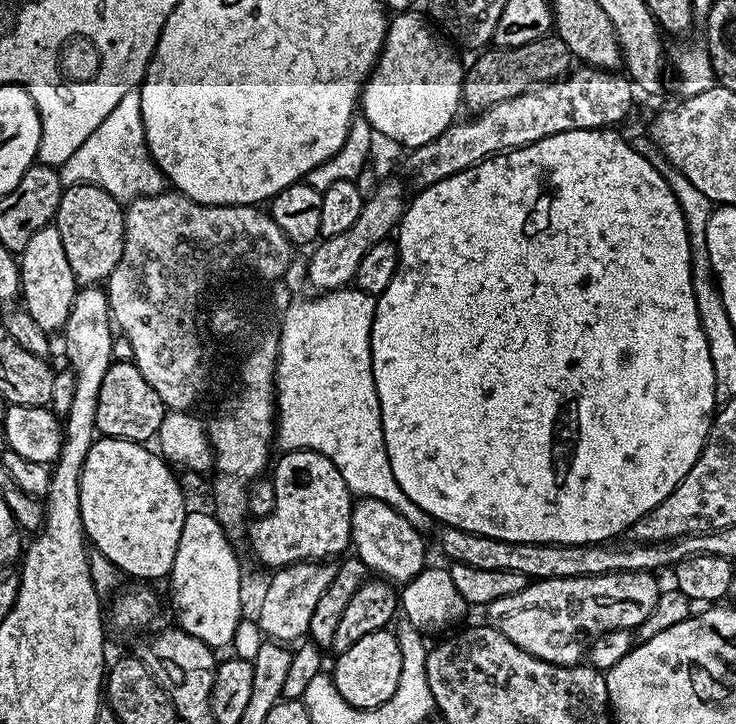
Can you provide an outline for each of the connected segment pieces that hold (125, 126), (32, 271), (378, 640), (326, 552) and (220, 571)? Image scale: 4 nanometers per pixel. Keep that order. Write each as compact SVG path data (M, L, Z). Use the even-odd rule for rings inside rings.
M139 91L122 94L122 102L118 102L118 106L106 114L106 119L95 128L94 134L90 134L90 138L86 138L86 142L74 150L71 158L66 158L58 171L61 185L93 184L121 202L162 194L166 190L166 181L148 149Z
M56 227L38 230L38 234L34 234L34 238L26 242L23 252L19 253L18 263L23 307L27 308L30 318L34 318L34 322L38 322L44 332L59 333L66 318L70 318L78 285L70 270L70 262L66 262L66 250L62 250L62 238Z
M383 630L358 638L350 649L335 657L336 669L330 672L332 681L338 686L338 694L355 708L377 708L394 694L398 686L398 674L402 674L402 654L391 631Z
M288 450L283 455L280 461L275 461L276 473L271 473L270 476L274 502L270 511L261 515L264 517L256 524L256 537L252 540L252 548L256 551L257 558L270 568L269 570L277 570L304 561L327 561L344 554L339 552L349 551L352 542L350 518L354 497L349 492L342 474L338 474L334 462L317 452L303 450Z
M189 511L188 517L182 522L182 538L178 538L178 550L174 554L174 562L172 563L172 571L170 573L170 581L172 580L172 604L176 607L175 623L186 634L198 638L213 650L221 650L220 648L227 649L231 645L234 638L234 630L238 630L242 619L242 613L240 613L240 560L236 557L236 552L232 549L231 543L233 544L233 541L230 539L228 533L224 531L224 527L220 525L219 520L216 519L211 511Z

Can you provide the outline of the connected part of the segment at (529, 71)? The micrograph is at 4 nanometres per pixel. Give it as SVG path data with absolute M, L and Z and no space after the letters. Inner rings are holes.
M555 34L543 36L534 42L526 42L526 46L492 46L477 56L480 57L472 65L469 63L464 73L462 104L465 109L469 108L469 113L472 114L482 113L498 102L506 102L506 98L518 98L518 94L536 84L559 80L568 75L574 64L574 57L566 42L559 40Z

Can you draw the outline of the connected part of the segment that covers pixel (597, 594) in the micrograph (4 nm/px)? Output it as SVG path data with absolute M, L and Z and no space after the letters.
M611 572L605 576L537 580L518 594L487 605L487 623L534 658L576 666L583 656L585 659L590 638L619 628L635 630L648 618L662 591L656 579L651 572Z

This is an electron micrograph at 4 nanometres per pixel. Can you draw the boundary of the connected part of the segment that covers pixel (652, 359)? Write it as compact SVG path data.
M575 128L575 129L574 129L574 130L570 130L570 131L569 131L569 132L563 132L563 133L562 133L562 134L554 134L554 135L553 135L553 136L547 136L547 137L546 137L546 138L542 138L542 139L541 139L541 140L539 140L539 141L538 141L538 142L534 142L534 143L533 143L533 144L528 144L528 145L527 145L527 146L526 146L526 147L524 147L524 148L514 148L514 149L511 149L511 150L509 150L509 151L507 151L507 152L501 152L501 153L500 153L500 155L498 155L498 156L489 156L489 157L488 157L488 159L487 159L487 160L484 160L484 161L482 161L482 163L480 163L480 164L475 164L475 166L474 166L474 167L473 167L473 168L467 168L467 169L466 169L466 170L462 170L462 171L461 171L461 172L459 172L459 173L458 173L458 174L454 174L454 175L453 175L453 176L451 176L451 177L450 177L450 178L446 178L446 179L445 179L445 180L439 180L439 181L438 181L438 182L434 182L434 183L433 183L433 184L430 184L430 185L427 185L427 186L424 186L424 187L421 187L421 188L420 188L420 189L419 189L419 191L420 191L420 193L418 193L418 194L417 194L417 196L416 196L416 197L414 197L414 198L413 198L413 200L412 200L412 202L411 202L411 200L410 200L410 203L409 203L409 204L408 204L408 205L407 205L407 207L405 207L405 210L404 210L404 215L403 215L403 216L402 216L402 217L401 217L401 219L400 219L400 221L399 221L399 225L398 225L398 233L399 233L399 232L400 232L400 236L399 236L399 235L398 235L398 263L397 263L397 266L396 266L396 272L395 272L395 274L393 274L393 276L392 276L392 281L391 281L391 282L390 282L390 286L386 286L386 290L385 290L385 291L384 291L384 292L383 292L383 293L382 293L382 295L380 295L380 297L379 297L379 298L378 298L378 299L377 299L377 300L376 300L376 313L375 313L375 314L374 314L374 322L373 322L373 323L372 323L372 373L373 373L373 374L374 374L374 382L375 382L375 383L376 383L376 389L377 389L377 390L378 390L378 402L379 402L379 403L380 403L380 413L381 413L381 414L382 414L382 430L383 430L383 431L384 431L384 437L385 437L385 438L386 438L386 450L387 450L387 451L388 451L388 457L389 457L389 458L390 458L390 470L394 470L394 478L398 478L398 486L402 486L402 490L406 490L406 494L407 494L407 495L408 495L408 496L409 496L409 498L410 498L410 499L411 499L411 500L413 500L413 501L414 501L414 502L418 502L418 506L422 506L422 510L423 510L423 511L424 511L424 515L425 515L425 517L428 517L428 518L431 518L431 516L433 516L433 518L434 518L434 519L436 519L436 520L441 520L441 521L440 521L440 522L439 522L439 523L440 523L440 524L441 524L441 525L444 525L444 526L447 526L447 527L449 527L449 528L461 528L461 530L463 530L463 531L464 531L464 532L473 532L473 533L474 533L474 534L482 534L482 535L483 535L483 536L489 536L489 537L490 537L490 538L498 538L498 539L499 539L499 540L509 540L509 541L510 541L510 542L534 542L534 543L535 543L535 544L599 544L599 543L601 543L601 542L608 542L608 541L611 541L611 540L612 540L612 539L613 539L613 538L616 538L616 537L619 537L619 536L616 536L616 535L618 535L618 534L619 534L619 532L620 532L620 531L622 531L622 530L623 530L623 528L624 528L624 531L625 531L625 530L628 530L628 529L631 529L631 526L632 526L632 523L634 523L634 521L635 521L635 520L637 520L637 519L638 519L638 517L640 517L640 516L641 516L641 515L642 515L642 514L646 514L646 513L647 513L647 512L649 512L649 510L650 510L650 509L651 509L651 508L653 508L653 507L654 507L654 506L658 506L658 502L662 502L662 498L666 498L666 497L667 497L667 496L668 496L668 495L670 495L670 493L671 493L671 492L673 492L673 491L674 491L674 489L676 489L676 487L677 487L677 486L678 486L678 482L682 482L682 478L686 478L686 474L687 474L687 473L688 473L688 471L689 471L689 470L690 470L690 466L694 466L694 462L698 462L698 458L699 458L699 457L700 457L700 455L701 455L701 454L702 454L702 450L703 450L703 449L704 449L704 443L705 443L705 442L707 442L707 440L708 440L708 431L709 431L709 430L710 430L710 429L712 429L712 422L713 422L713 419L714 419L714 413L715 413L715 412L716 412L716 411L717 411L717 408L718 408L718 403L717 403L717 400L716 400L716 396L715 396L715 376L714 376L714 363L713 363L713 362L712 362L712 361L711 361L711 356L710 356L710 346L709 346L709 345L708 345L708 340L707 340L707 334L706 334L706 333L704 333L704 326L703 326L703 323L702 323L702 321L700 321L700 318L699 318L699 310L700 310L700 308L701 308L701 305L700 305L700 304L699 304L699 303L698 303L698 302L696 302L696 288L695 288L695 286L694 286L694 285L692 285L692 255L694 255L694 249L693 249L693 247L692 247L692 242L691 242L691 240L689 240L689 237L688 237L688 236L687 236L687 235L686 235L686 225L685 225L685 223L684 223L684 216L683 216L683 212L682 212L682 210L681 210L681 209L680 209L680 206L679 206L679 203L678 203L678 202L677 202L677 200L676 200L676 198L675 198L675 194L674 194L674 193L672 193L672 190L671 190L671 188L670 188L670 186L669 186L669 185L668 185L668 184L667 184L667 182L665 182L665 181L664 181L664 178L663 178L663 175L662 175L662 174L660 174L660 173L659 173L659 170L657 170L657 169L656 169L656 168L655 168L655 166L654 166L654 164L653 164L653 161L652 161L652 160L651 160L651 159L649 159L649 157L648 157L648 156L647 156L647 155L645 155L645 154L642 154L642 153L638 153L638 152L636 152L636 151L634 151L634 150L633 150L633 149L632 149L632 148L631 148L631 146L630 146L630 144L629 144L629 141L628 141L628 140L627 140L627 139L625 139L625 137L624 137L624 138L622 138L622 137L620 137L620 136L619 136L619 134L618 134L618 133L616 133L616 130L601 130L601 129L598 129L598 128Z

